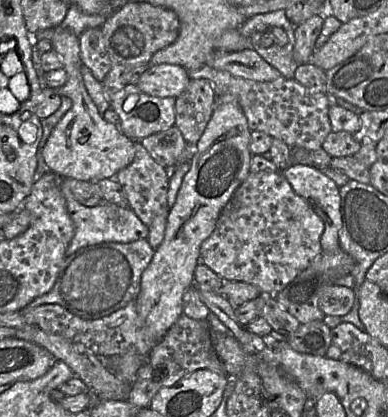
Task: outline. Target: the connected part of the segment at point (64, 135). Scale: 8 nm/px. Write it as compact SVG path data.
M55 28L55 34L51 40L54 50L59 54L67 73L67 81L63 87L58 88L60 96L69 97L73 106L61 118L51 132L43 150L43 158L49 171L64 179L78 179L82 181L99 181L103 179L116 179L118 172L129 166L135 158L135 142L128 138L114 124L107 122L98 111L95 103L89 96L82 76L82 60L80 54L79 36L62 28Z

